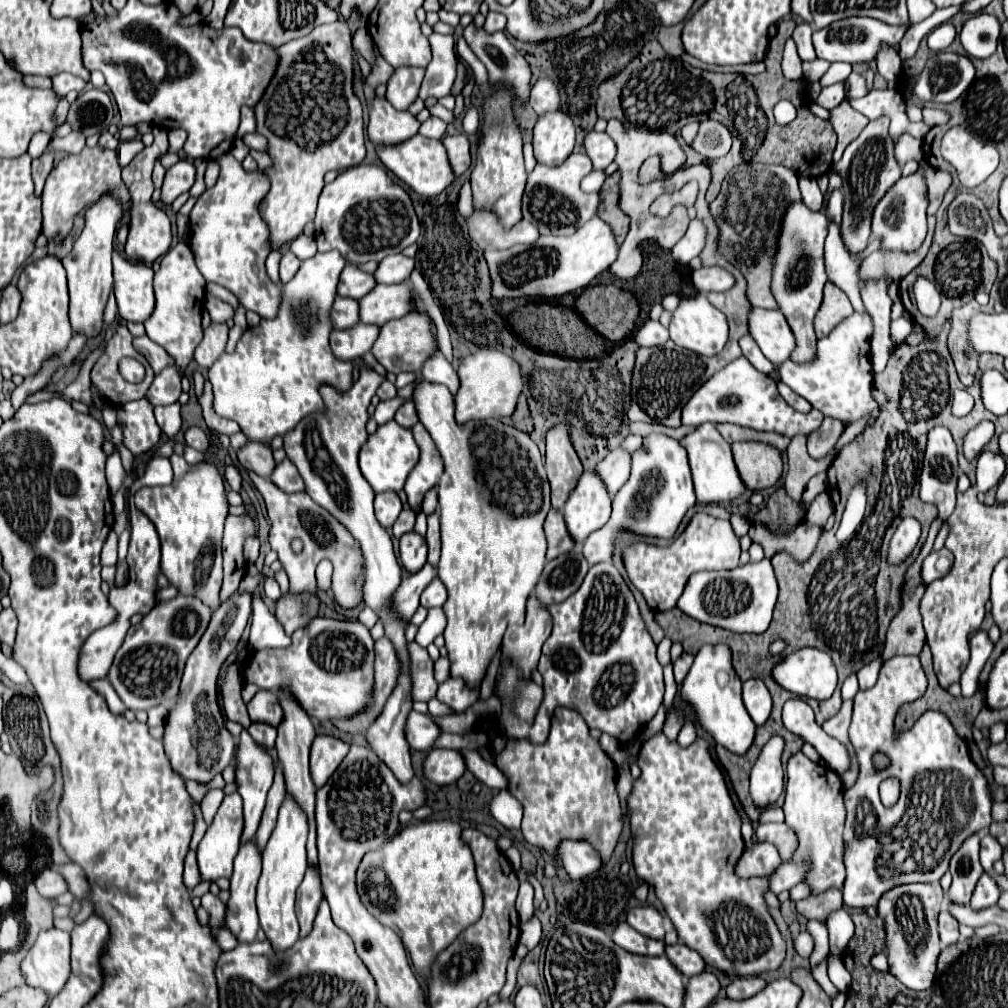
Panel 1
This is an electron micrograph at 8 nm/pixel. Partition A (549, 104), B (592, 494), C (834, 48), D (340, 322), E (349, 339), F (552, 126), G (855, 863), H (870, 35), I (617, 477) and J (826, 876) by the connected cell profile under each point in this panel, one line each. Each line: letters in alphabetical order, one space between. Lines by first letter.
A
B
C H
D
E
F
G
I
J

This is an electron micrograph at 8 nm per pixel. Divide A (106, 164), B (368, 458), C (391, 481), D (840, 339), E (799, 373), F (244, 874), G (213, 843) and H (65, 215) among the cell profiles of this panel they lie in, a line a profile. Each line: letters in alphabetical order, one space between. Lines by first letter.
A H
B C
D E
F
G

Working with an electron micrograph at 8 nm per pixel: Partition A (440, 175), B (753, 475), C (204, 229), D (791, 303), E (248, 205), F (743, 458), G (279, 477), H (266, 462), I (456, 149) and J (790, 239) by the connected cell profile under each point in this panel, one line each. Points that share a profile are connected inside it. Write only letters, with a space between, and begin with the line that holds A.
A
B F
C E
D J
G
H
I

